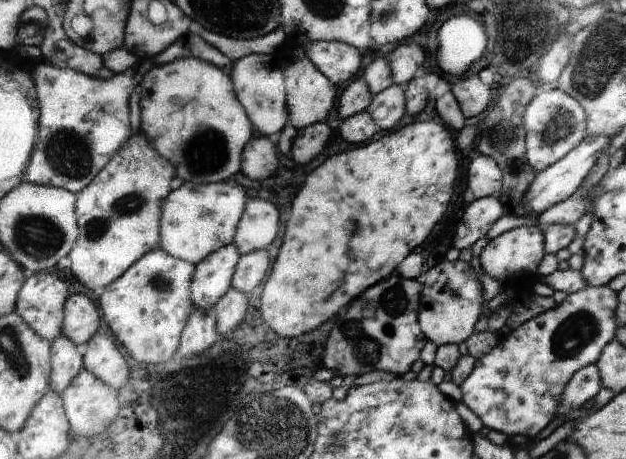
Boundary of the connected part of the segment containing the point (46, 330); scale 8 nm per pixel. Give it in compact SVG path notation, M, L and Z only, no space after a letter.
M56 271L28 275L28 281L24 283L24 289L20 291L20 301L18 301L16 313L20 313L20 317L24 317L24 321L28 321L28 325L32 325L32 329L36 333L40 333L40 337L44 337L48 341L56 341L64 335L66 305L68 305L66 299L70 299L68 285L56 275Z

